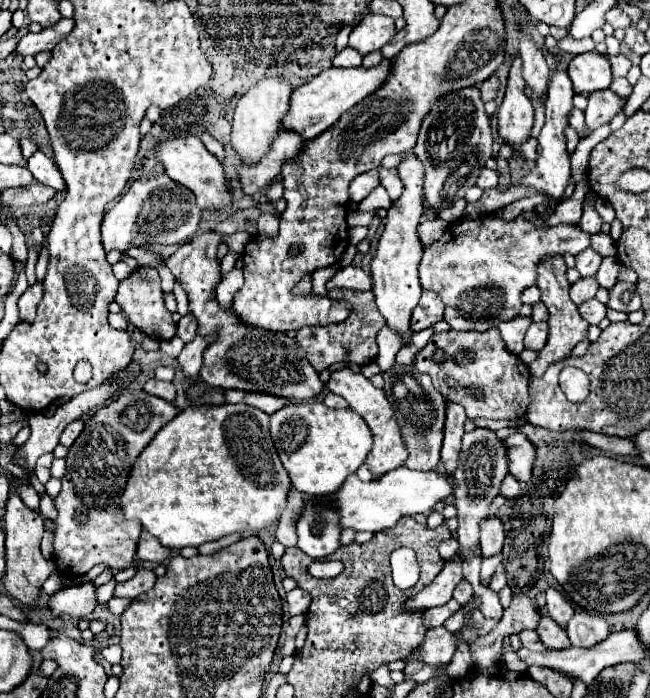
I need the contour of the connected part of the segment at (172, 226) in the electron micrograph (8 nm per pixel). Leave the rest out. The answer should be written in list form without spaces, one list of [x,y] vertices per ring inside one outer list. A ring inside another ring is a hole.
[[[165,173],[145,175],[133,181],[127,193],[113,205],[103,217],[101,243],[105,253],[119,251],[127,253],[131,247],[145,245],[181,245],[197,231],[201,221],[201,209],[195,197],[183,185],[177,185]]]

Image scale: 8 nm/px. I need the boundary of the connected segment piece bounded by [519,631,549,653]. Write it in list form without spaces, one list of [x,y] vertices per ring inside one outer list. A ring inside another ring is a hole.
[[[521,631],[519,633],[519,637],[521,637],[521,643],[523,643],[523,647],[527,647],[527,649],[531,649],[531,651],[549,651],[543,643],[541,643],[541,639],[539,639],[539,635],[535,633],[535,631]]]

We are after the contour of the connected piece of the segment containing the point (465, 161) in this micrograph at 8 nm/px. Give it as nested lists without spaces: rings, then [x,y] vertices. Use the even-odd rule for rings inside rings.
[[[477,87],[461,89],[439,99],[431,113],[423,119],[413,153],[425,169],[425,207],[439,215],[445,207],[465,197],[465,191],[475,185],[477,173],[491,157],[491,123],[479,97]]]

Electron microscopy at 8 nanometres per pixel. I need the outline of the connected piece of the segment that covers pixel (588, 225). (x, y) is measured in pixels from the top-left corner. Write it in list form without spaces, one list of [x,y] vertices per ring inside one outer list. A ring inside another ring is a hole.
[[[588,193],[585,197],[585,205],[583,205],[583,217],[581,217],[579,227],[585,233],[599,233],[601,231],[601,217],[597,215],[594,207],[594,193]]]

